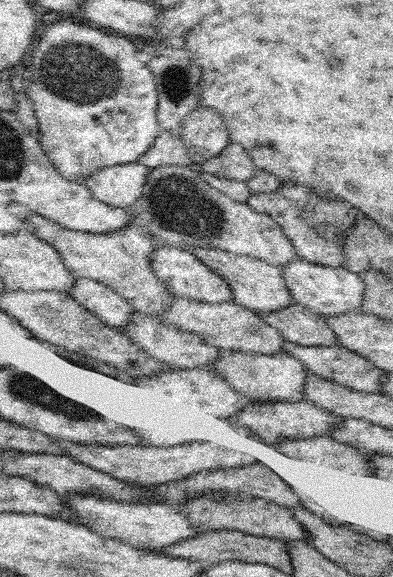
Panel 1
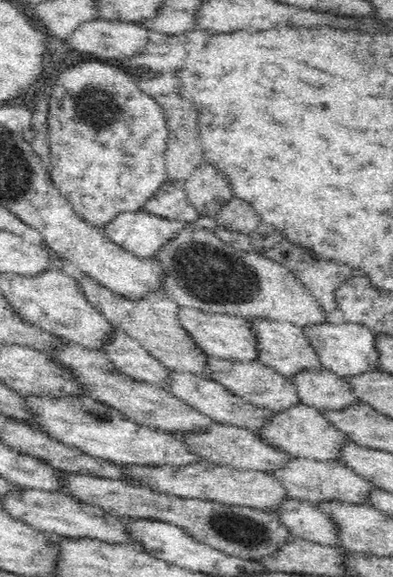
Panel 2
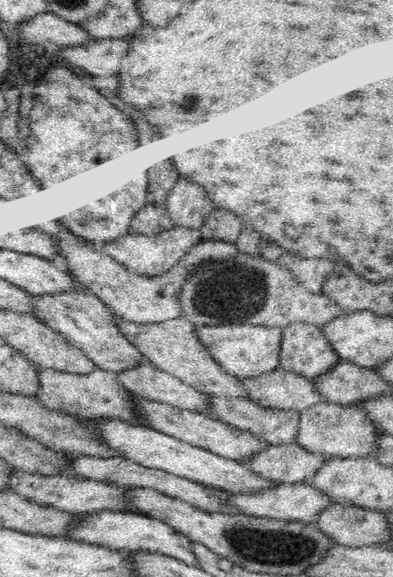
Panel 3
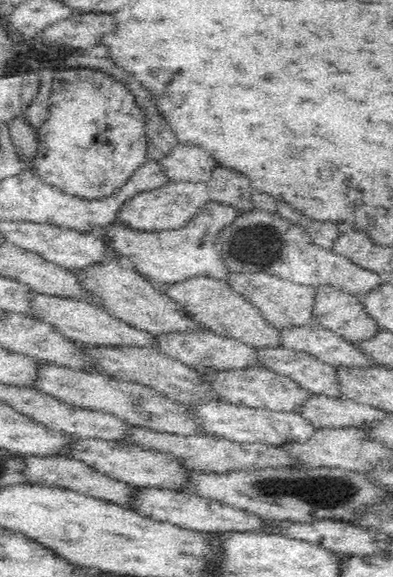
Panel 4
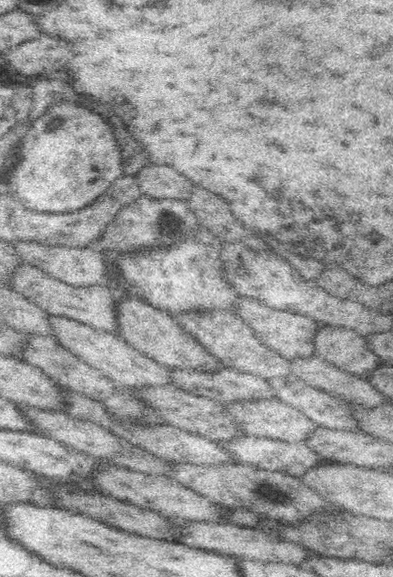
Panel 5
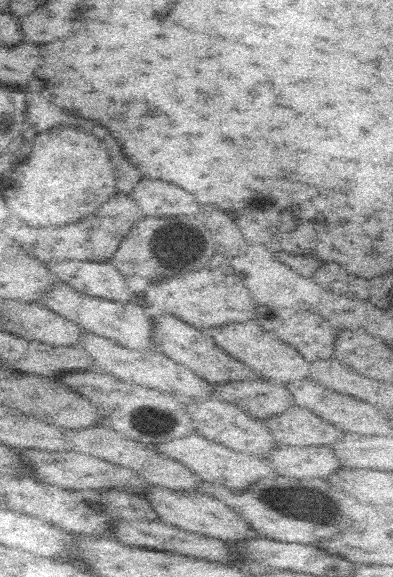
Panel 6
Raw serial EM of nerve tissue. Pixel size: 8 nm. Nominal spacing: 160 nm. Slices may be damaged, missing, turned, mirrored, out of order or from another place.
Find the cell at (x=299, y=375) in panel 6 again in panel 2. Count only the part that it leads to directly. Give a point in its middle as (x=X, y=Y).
(x=156, y=322)

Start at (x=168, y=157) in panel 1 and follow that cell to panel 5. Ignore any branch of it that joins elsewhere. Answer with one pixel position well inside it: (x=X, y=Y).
(x=7, y=219)

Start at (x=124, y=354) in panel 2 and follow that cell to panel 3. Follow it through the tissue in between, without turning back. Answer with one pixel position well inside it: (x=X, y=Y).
(x=149, y=383)

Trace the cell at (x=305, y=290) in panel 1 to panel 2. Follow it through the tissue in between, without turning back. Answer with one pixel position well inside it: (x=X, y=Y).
(x=350, y=350)

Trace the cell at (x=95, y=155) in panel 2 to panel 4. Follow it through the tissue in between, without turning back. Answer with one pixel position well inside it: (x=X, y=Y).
(x=94, y=142)

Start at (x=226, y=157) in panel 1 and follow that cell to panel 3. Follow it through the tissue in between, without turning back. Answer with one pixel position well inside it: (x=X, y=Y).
(x=218, y=226)

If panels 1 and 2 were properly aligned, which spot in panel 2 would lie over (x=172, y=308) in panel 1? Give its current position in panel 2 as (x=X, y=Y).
(x=175, y=353)

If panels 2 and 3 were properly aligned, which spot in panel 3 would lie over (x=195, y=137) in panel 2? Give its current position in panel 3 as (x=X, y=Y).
(x=166, y=127)

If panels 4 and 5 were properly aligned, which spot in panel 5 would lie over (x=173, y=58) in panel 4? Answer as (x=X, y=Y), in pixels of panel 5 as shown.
(x=165, y=85)

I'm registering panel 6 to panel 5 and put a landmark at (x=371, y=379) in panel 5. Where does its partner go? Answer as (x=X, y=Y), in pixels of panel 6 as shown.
(x=371, y=378)

